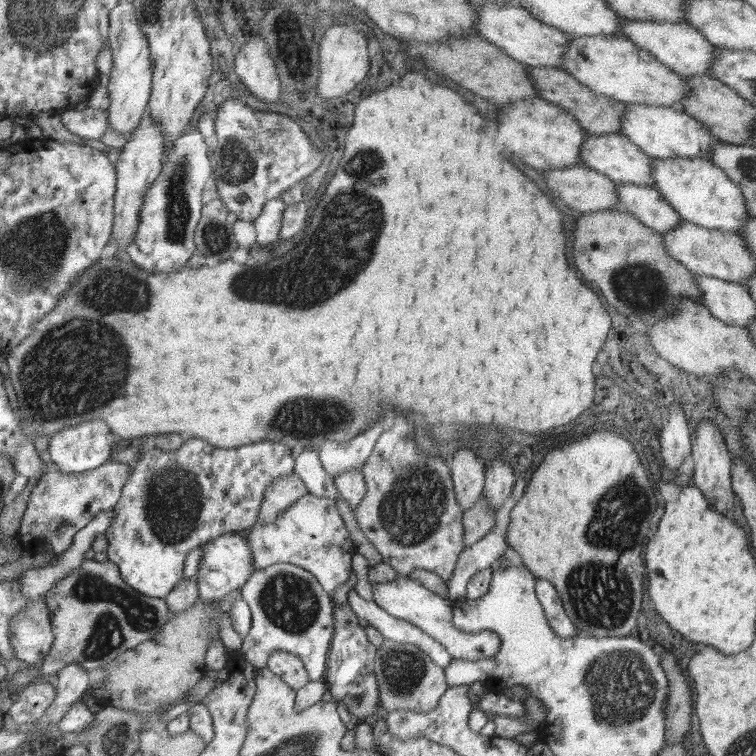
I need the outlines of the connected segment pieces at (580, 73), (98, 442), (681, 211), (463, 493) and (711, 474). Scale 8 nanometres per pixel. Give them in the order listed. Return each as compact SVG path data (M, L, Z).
M613 34L575 35L564 62L558 68L563 68L594 91L624 103L677 107L690 92L684 77L673 74L673 70L630 38Z
M105 420L83 422L75 426L68 425L61 432L55 434L48 445L46 452L50 454L56 470L63 473L85 473L99 466L103 466L114 451L115 434L109 430Z
M655 158L653 188L676 210L681 220L713 230L736 233L748 222L749 210L742 190L711 160L703 158Z
M460 446L453 455L453 478L457 498L464 512L476 505L483 496L486 485L486 467L471 446Z
M705 419L694 423L690 431L690 455L693 458L693 475L691 484L695 485L710 502L710 505L722 515L731 512L733 493L729 488L729 454L719 430Z

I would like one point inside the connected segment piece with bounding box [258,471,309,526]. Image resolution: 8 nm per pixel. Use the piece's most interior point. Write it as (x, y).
(283, 493)

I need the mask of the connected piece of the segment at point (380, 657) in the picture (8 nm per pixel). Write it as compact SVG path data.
M385 638L376 651L375 671L380 682L380 702L383 709L429 712L439 706L441 697L450 687L446 671L417 645Z

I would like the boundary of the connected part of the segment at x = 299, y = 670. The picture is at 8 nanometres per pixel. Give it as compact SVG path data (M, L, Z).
M274 650L268 660L267 668L293 687L296 691L309 684L310 674L297 655L284 650Z

